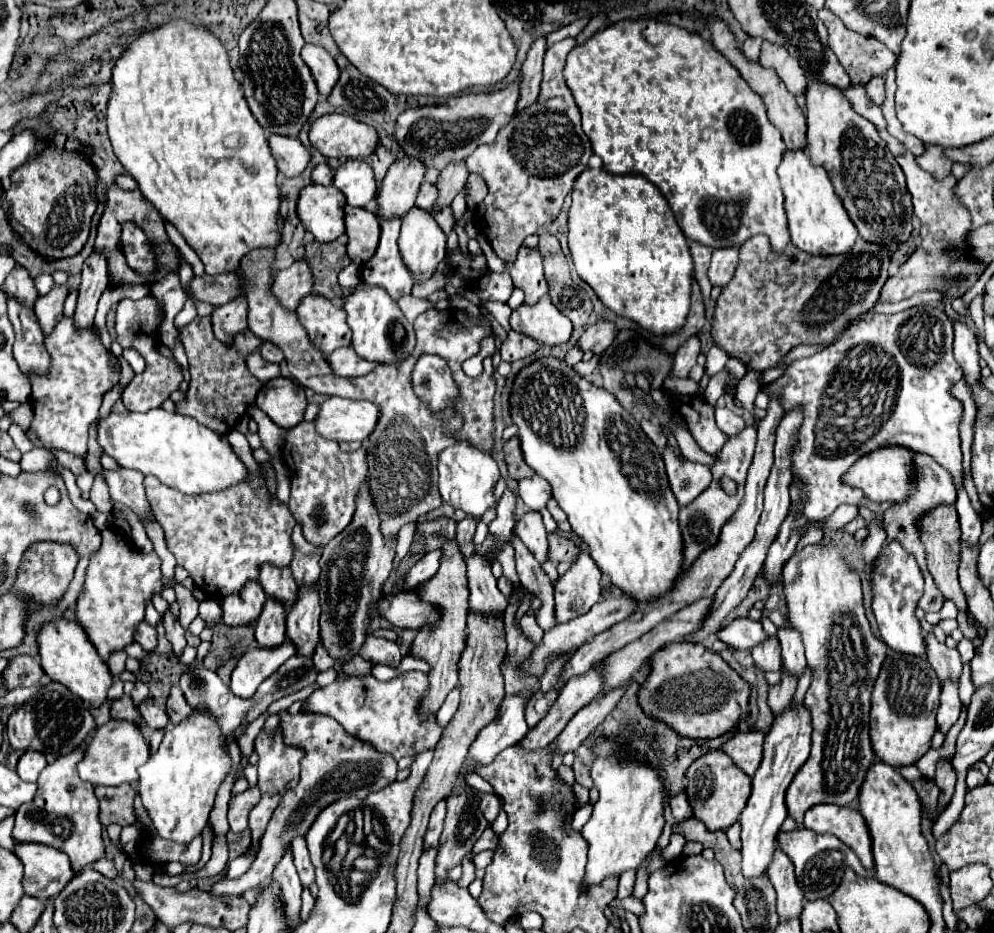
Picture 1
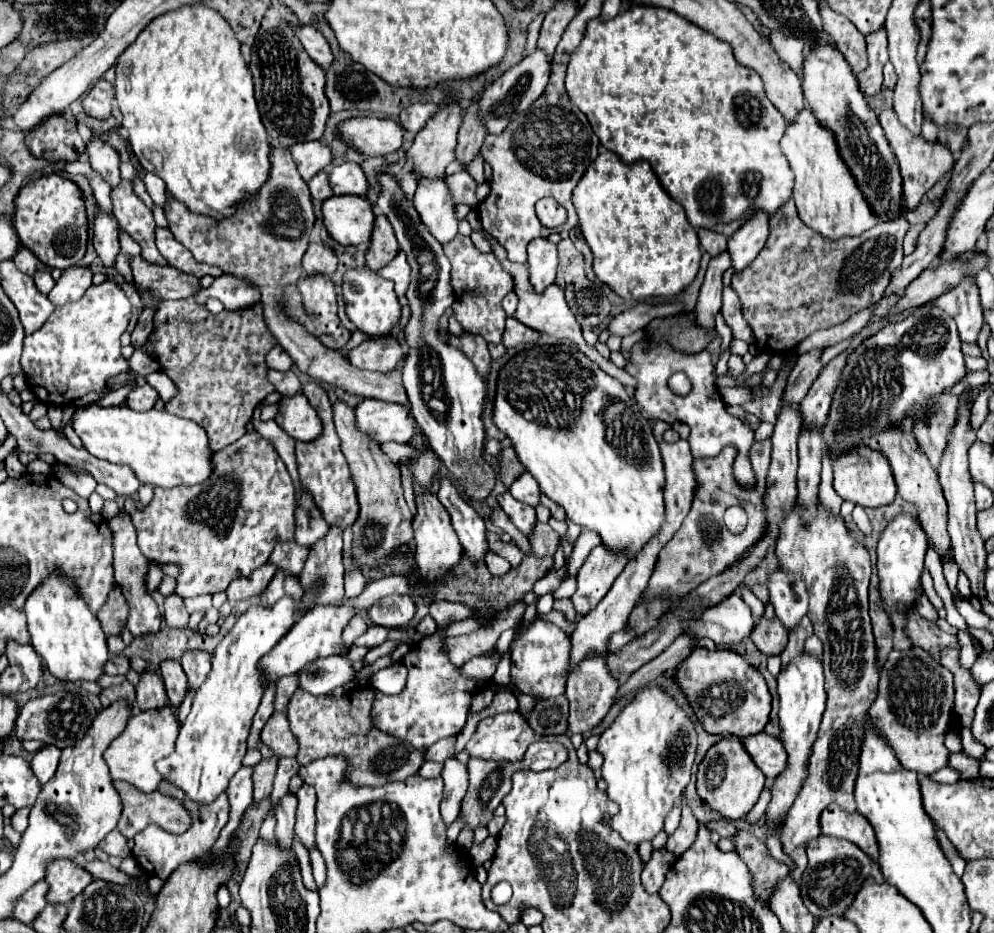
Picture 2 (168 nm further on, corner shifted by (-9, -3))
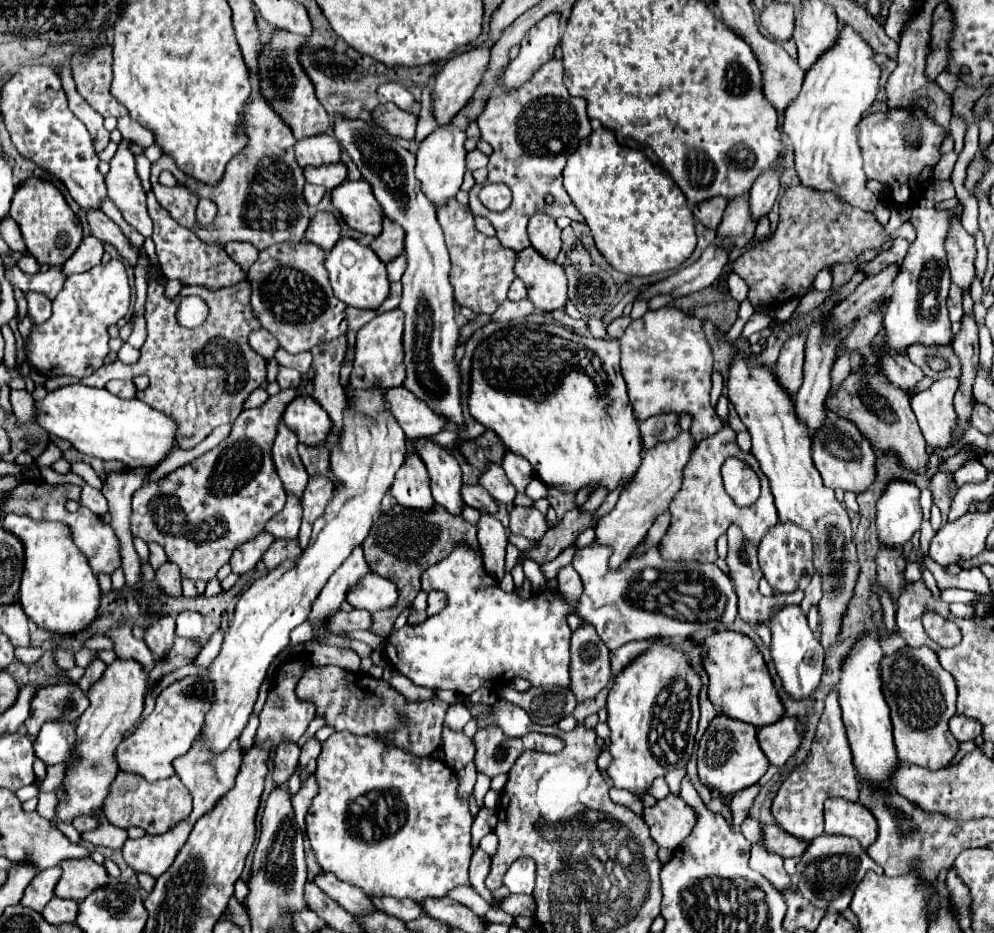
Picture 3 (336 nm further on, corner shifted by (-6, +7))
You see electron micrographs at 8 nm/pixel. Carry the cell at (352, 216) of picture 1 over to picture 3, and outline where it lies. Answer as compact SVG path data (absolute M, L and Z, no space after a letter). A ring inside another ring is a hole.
M385 217L383 219L383 233L369 247L377 253L377 257L383 263L389 263L403 253L403 247L405 247L403 241L405 241L405 231L401 229L401 225L393 223Z

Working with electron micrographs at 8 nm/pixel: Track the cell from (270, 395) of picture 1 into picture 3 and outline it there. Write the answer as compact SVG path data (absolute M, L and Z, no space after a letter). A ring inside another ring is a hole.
M309 395L295 397L287 405L283 421L293 433L297 433L299 443L305 445L327 445L327 437L333 431L331 417Z

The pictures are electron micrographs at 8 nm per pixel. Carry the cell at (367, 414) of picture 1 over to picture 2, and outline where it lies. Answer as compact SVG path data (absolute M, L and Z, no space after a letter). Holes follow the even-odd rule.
M362 399L354 407L354 415L356 427L376 443L406 443L418 427L412 413L408 413L406 407L376 399Z

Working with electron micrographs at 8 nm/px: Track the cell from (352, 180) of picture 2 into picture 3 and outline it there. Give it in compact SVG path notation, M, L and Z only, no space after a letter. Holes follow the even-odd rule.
M331 163L321 167L303 167L305 181L311 185L321 185L325 189L335 189L347 179L347 167L343 163Z

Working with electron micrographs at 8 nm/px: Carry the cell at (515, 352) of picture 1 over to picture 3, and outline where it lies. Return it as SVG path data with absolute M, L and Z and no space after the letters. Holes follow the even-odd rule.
M505 299L497 311L493 313L491 321L513 321L513 319L523 319L527 315L531 315L535 311L533 303L529 299L521 299L521 301L509 301Z

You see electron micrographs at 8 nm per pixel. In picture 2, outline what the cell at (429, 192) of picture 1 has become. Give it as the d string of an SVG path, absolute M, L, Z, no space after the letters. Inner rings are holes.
M468 171L454 173L454 175L446 177L444 183L448 185L448 191L452 195L452 201L456 205L458 203L464 203L464 205L470 205L472 209L476 209L476 205L478 205L478 199L476 199L476 183L474 183L474 179L470 177Z

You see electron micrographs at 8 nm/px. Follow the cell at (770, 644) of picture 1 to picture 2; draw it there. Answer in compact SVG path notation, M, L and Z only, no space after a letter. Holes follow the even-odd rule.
M762 617L758 619L758 625L752 631L750 639L764 655L780 655L788 643L788 631L778 619L768 621L766 617Z

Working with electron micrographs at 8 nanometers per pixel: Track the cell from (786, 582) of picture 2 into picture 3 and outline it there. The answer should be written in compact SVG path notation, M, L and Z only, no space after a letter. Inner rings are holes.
M789 523L769 527L769 533L765 533L765 537L759 541L759 563L765 579L779 593L793 593L795 589L805 589L811 581L809 573L815 571L811 533L807 529L801 529L799 525Z

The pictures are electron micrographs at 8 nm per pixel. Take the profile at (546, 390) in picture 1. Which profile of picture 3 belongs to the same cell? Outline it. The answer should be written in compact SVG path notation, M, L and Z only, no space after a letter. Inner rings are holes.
M525 321L525 323L517 323L517 325L507 325L507 327L499 329L499 331L495 331L493 335L489 335L487 339L483 339L473 351L469 397L467 397L469 413L473 415L475 421L479 421L487 429L495 431L497 437L501 437L503 445L509 451L523 455L531 463L533 471L537 473L537 477L545 485L563 489L567 493L577 493L581 487L593 487L593 489L607 487L609 491L613 491L621 481L625 481L625 485L627 485L633 479L633 475L637 473L639 465L641 465L641 433L639 433L639 425L637 425L637 421L633 417L633 407L631 407L629 397L627 397L625 381L623 381L621 371L619 371L619 357L621 357L619 339L583 337L583 335L577 335L575 331L571 331L565 325L559 325L555 321L551 321L551 323Z

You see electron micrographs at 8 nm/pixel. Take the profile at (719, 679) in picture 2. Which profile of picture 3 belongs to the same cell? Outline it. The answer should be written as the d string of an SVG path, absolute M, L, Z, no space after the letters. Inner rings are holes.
M717 631L707 637L703 641L703 665L709 673L709 699L723 715L755 727L771 725L785 715L785 707L775 691L763 655L747 635L737 631Z

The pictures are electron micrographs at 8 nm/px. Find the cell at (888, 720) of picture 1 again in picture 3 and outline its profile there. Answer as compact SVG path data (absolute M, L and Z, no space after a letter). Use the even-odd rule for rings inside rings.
M903 647L881 661L881 679L885 701L891 709L895 749L899 761L927 769L943 769L959 751L959 741L949 731L949 719L955 715L957 689L953 677L939 665L929 647Z

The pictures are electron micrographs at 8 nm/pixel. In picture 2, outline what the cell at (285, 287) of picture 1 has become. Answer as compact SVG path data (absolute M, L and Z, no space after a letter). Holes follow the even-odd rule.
M312 243L308 245L308 251L304 253L302 267L306 275L332 275L336 271L336 255L332 249L328 249L322 243Z

